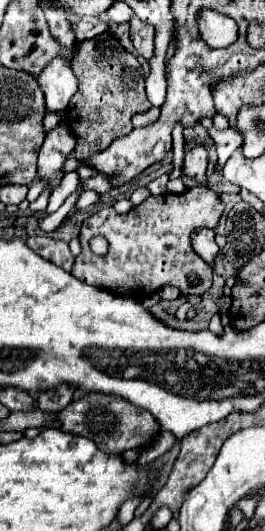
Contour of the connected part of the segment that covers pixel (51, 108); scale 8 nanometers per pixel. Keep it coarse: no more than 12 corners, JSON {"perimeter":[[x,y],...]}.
{"perimeter":[[54,62],[40,76],[46,112],[62,114],[78,82]]}

